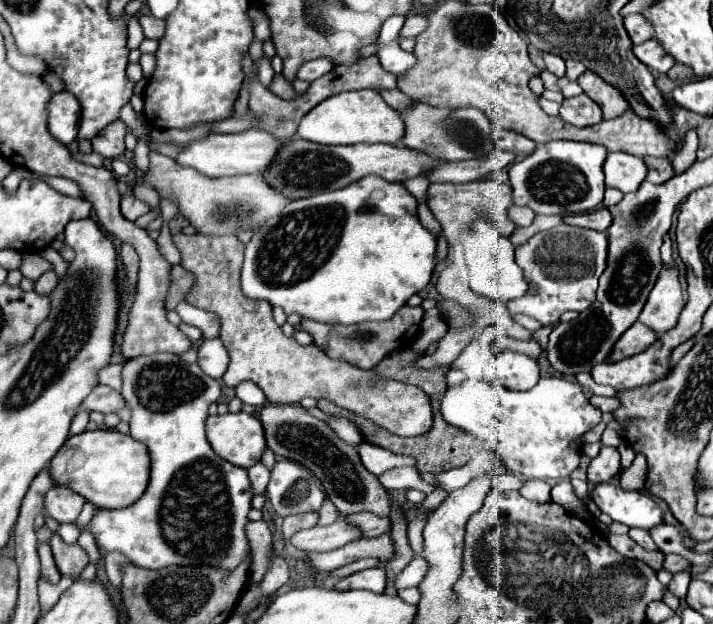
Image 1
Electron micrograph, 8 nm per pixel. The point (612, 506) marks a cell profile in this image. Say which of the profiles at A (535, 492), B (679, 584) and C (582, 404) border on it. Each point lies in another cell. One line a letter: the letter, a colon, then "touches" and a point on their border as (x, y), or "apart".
A: apart
B: apart
C: apart

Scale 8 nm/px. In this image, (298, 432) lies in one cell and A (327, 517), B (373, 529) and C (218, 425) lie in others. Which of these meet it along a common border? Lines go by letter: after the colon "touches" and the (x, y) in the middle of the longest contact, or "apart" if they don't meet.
A: touches (333, 503)
B: touches (369, 511)
C: touches (262, 429)

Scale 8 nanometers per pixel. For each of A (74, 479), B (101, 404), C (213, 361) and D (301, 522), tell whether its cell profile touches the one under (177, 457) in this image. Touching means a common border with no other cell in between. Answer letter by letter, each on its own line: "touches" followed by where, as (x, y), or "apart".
A: touches (148, 476)
B: touches (124, 399)
C: touches (206, 373)
D: apart

